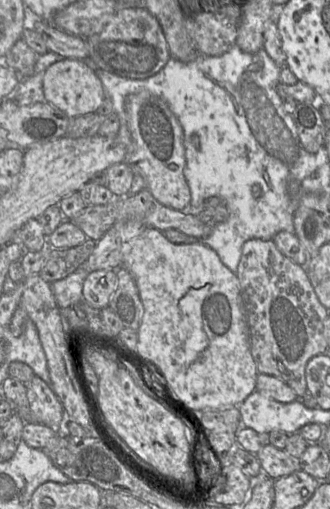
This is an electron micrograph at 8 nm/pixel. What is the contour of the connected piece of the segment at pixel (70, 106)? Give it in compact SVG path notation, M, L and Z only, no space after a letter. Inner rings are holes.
M63 58L51 64L43 74L45 101L64 112L69 118L95 113L105 99L102 82L96 75L94 67L87 61Z

